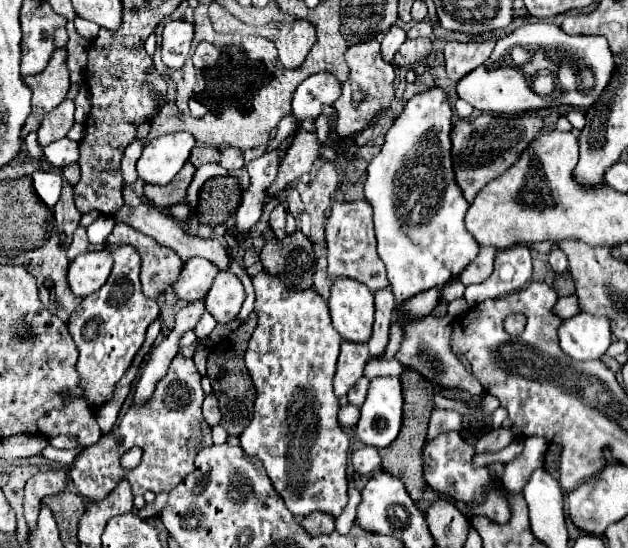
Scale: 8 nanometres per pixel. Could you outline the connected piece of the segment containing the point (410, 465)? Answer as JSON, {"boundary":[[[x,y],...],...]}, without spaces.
{"boundary":[[[406,368],[402,378],[402,388],[404,388],[404,422],[402,422],[402,430],[398,434],[398,438],[380,450],[380,458],[382,458],[382,468],[400,478],[410,494],[410,498],[418,504],[424,496],[424,488],[426,488],[426,480],[422,476],[422,446],[426,442],[426,428],[428,428],[428,420],[430,420],[430,412],[434,408],[432,396],[434,396],[434,386],[418,372]]]}

